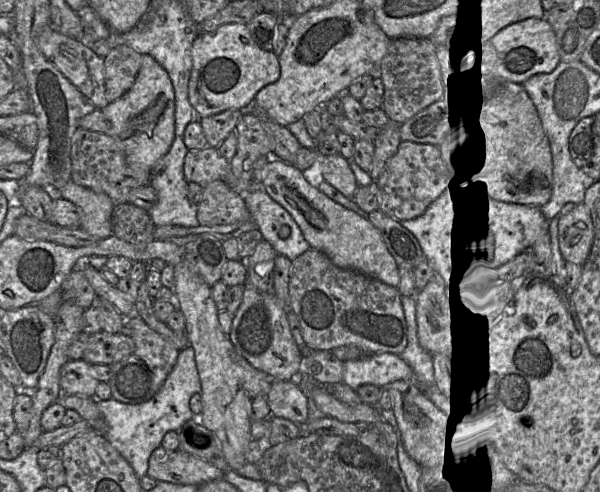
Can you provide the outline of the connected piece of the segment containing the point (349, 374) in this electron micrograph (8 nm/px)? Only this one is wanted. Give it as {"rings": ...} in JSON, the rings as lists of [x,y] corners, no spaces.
{"rings":[[[402,296],[402,303],[408,327],[408,345],[401,355],[393,353],[375,353],[363,356],[357,360],[344,362],[343,382],[357,390],[365,384],[372,384],[381,389],[396,381],[415,381],[421,387],[435,384],[433,355],[422,348],[418,337],[416,296]]]}

